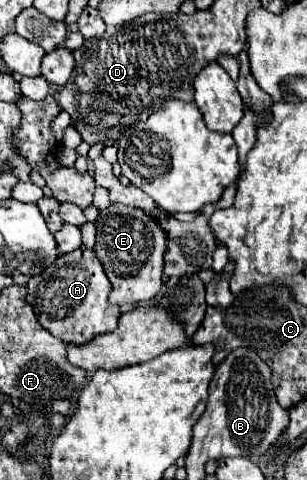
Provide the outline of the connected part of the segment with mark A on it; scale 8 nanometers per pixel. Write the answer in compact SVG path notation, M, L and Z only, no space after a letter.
M79 247L69 255L59 255L51 269L27 283L27 291L39 323L65 343L89 343L97 335L113 333L117 329L119 309L107 303L111 283L91 249Z

